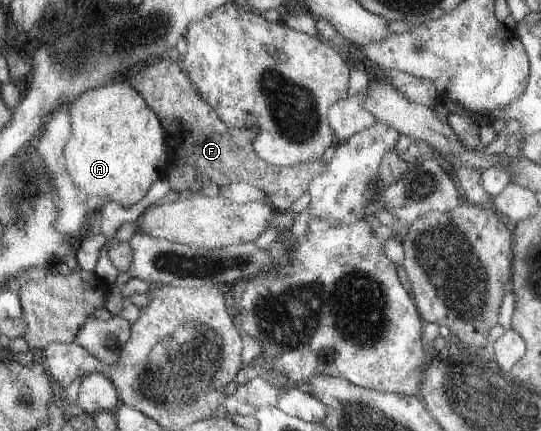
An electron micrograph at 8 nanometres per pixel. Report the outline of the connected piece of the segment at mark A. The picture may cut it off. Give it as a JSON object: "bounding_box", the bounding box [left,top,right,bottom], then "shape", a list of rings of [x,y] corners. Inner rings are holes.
{"bounding_box":[62,81,171,208],"shape":[[[114,81],[83,91],[69,103],[69,137],[62,150],[62,162],[72,183],[81,195],[91,201],[114,201],[126,208],[140,201],[156,179],[166,173],[171,161],[166,146],[165,131],[156,114],[144,103],[128,81]]]}

